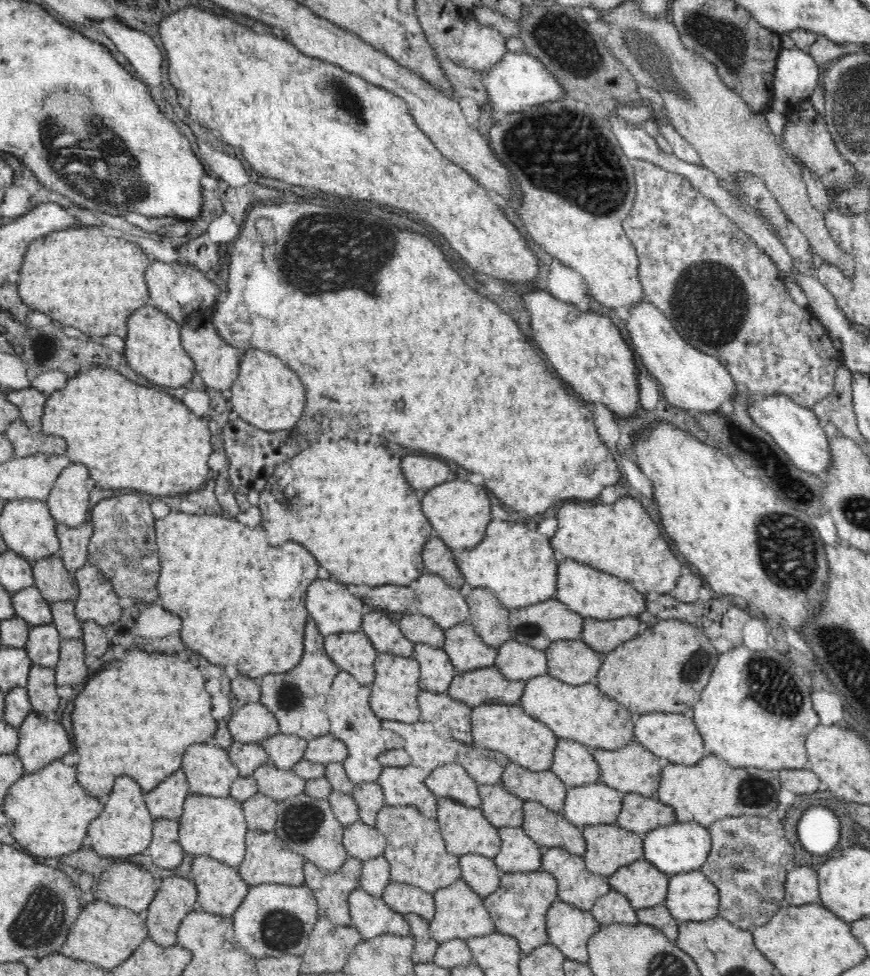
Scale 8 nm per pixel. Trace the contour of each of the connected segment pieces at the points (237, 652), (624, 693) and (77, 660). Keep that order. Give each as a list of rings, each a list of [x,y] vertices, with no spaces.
[[[208,513],[205,515],[192,516],[192,518],[182,518],[182,516],[172,516],[172,514],[166,514],[164,520],[168,522],[168,530],[176,526],[182,526],[180,522],[198,522],[198,534],[188,534],[196,540],[156,540],[158,545],[159,559],[160,559],[160,580],[158,580],[158,590],[159,592],[159,603],[161,606],[166,606],[168,610],[172,612],[178,612],[178,616],[182,618],[182,632],[180,636],[184,636],[182,642],[188,648],[192,649],[198,654],[202,654],[202,657],[206,658],[208,662],[212,664],[217,664],[220,666],[236,666],[240,674],[246,675],[247,677],[257,680],[258,678],[264,676],[265,674],[280,674],[288,670],[292,670],[294,666],[302,660],[302,654],[304,654],[304,628],[306,628],[306,622],[308,622],[308,611],[306,610],[305,597],[307,594],[306,588],[318,579],[318,562],[314,560],[314,556],[304,548],[304,546],[298,546],[298,542],[286,542],[282,544],[280,548],[274,548],[270,546],[266,540],[266,530],[258,525],[256,528],[249,528],[244,526],[240,522],[237,522],[235,519],[226,518],[223,515],[217,515],[213,513]]]
[[[662,619],[652,624],[652,640],[648,646],[638,646],[638,637],[622,642],[618,648],[603,654],[602,666],[595,679],[602,693],[623,704],[631,713],[637,715],[654,711],[674,714],[690,714],[694,702],[698,702],[702,690],[706,688],[710,674],[718,662],[718,651],[702,629],[687,621]]]
[[[61,639],[60,660],[54,666],[58,684],[83,685],[89,679],[84,643],[78,639]]]

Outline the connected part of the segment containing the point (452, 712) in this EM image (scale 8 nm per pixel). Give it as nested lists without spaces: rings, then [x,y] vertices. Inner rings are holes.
[[[422,690],[418,694],[418,706],[423,720],[440,720],[450,728],[456,741],[466,745],[474,744],[470,725],[472,707],[453,699],[449,694]]]

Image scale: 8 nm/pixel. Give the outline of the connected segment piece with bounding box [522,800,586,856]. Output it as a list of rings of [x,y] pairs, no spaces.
[[[524,801],[522,828],[541,848],[558,847],[575,855],[584,855],[586,841],[582,829],[573,825],[562,812],[554,812],[536,801]]]

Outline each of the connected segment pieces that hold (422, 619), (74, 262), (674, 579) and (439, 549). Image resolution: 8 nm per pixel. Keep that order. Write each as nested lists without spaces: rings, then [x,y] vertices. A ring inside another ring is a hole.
[[[413,610],[406,612],[397,623],[404,636],[414,644],[422,643],[437,649],[442,649],[444,646],[444,629],[420,612]]]
[[[78,225],[48,233],[28,246],[20,266],[18,294],[26,306],[52,316],[56,322],[66,324],[66,327],[80,329],[95,339],[108,334],[116,334],[124,339],[128,334],[126,322],[130,314],[149,303],[150,291],[144,279],[149,262],[148,255],[142,252],[138,244],[132,244],[124,238],[106,236],[101,227]]]
[[[633,493],[632,496],[620,498],[614,504],[602,503],[594,506],[566,504],[560,510],[560,514],[556,514],[556,519],[559,521],[560,528],[554,538],[550,538],[550,544],[562,556],[584,562],[603,573],[621,578],[644,596],[649,593],[670,594],[676,586],[683,566],[668,546],[668,542],[664,540],[658,526],[654,526],[654,520],[648,516],[648,512]]]
[[[433,537],[424,544],[424,568],[431,573],[440,575],[452,587],[460,588],[466,584],[456,561],[455,553],[438,537]]]

